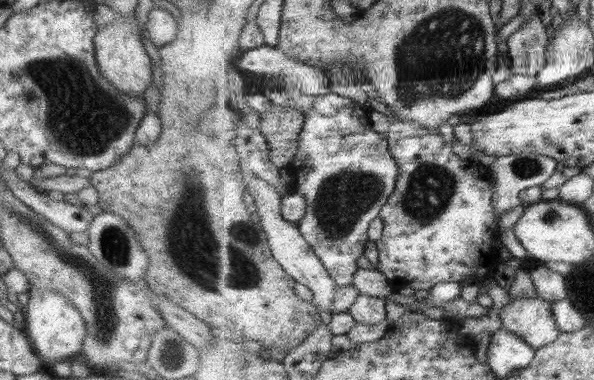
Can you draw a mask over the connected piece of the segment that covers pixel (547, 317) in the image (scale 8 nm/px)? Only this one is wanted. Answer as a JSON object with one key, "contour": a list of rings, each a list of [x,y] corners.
{"contour":[[[512,298],[499,316],[505,329],[536,349],[555,342],[563,333],[553,305],[541,298]]]}

